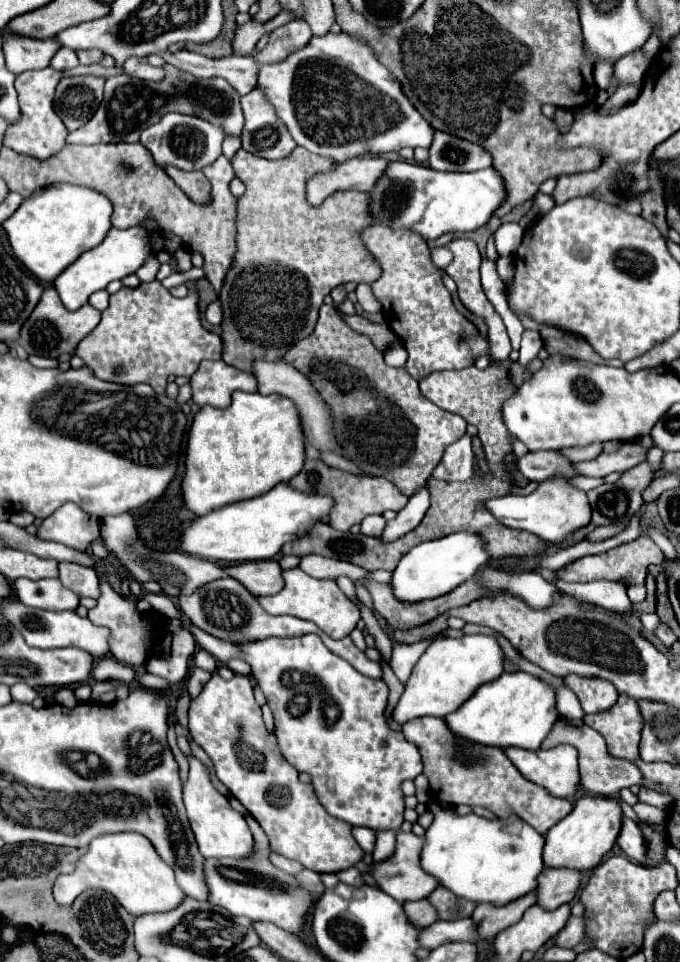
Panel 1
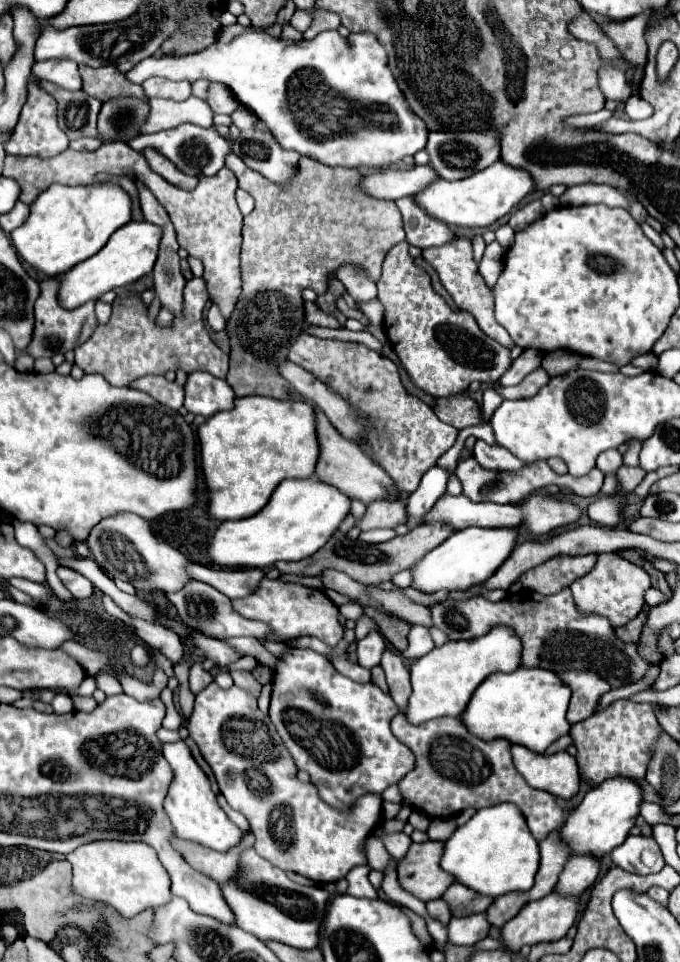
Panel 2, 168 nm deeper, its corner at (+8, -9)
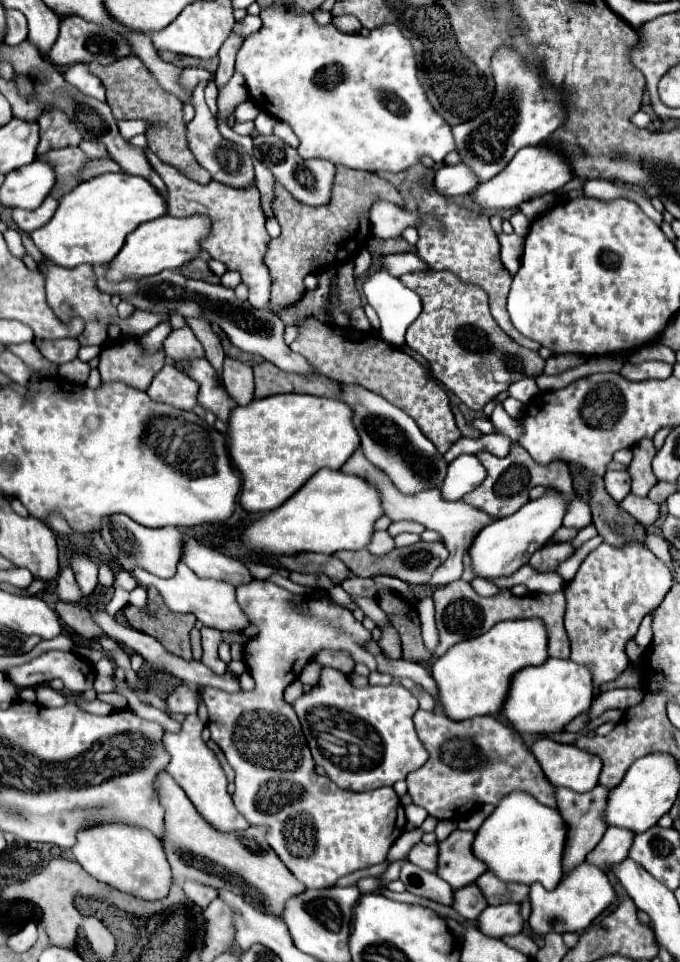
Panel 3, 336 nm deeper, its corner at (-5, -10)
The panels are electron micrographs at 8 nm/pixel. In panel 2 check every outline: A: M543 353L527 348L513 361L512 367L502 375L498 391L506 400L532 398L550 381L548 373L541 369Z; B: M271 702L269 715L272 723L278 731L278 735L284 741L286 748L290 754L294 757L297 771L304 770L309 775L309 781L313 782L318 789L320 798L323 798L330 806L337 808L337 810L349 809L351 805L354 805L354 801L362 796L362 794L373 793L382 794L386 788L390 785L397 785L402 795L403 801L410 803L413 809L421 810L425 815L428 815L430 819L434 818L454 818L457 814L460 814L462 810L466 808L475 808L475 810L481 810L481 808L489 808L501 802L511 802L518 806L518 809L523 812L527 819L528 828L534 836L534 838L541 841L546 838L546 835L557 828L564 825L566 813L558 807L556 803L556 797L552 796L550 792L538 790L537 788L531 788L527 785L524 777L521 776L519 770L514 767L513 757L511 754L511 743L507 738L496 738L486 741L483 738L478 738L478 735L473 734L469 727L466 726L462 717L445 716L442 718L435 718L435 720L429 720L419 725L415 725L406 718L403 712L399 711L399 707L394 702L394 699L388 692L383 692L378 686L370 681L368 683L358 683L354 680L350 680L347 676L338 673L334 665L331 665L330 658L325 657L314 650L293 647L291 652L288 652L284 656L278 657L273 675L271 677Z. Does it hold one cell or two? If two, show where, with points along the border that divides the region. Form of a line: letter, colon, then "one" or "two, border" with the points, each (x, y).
A: two, border (540, 367), (528, 373), (513, 386), (498, 386)
B: two, border (399, 711), (390, 720), (390, 728), (393, 734), (413, 754), (414, 765), (397, 784)

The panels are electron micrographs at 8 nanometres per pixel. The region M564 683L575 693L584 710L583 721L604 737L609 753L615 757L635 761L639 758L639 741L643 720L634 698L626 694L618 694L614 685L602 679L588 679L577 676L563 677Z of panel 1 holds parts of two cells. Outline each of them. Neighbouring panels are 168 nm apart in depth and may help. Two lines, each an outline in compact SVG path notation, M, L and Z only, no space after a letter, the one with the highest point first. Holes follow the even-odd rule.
M577 676L563 677L564 683L575 693L587 715L608 711L618 701L619 694L610 682Z
M619 694L618 701L608 711L584 714L584 723L604 737L609 753L635 761L639 758L639 741L643 720L634 698Z

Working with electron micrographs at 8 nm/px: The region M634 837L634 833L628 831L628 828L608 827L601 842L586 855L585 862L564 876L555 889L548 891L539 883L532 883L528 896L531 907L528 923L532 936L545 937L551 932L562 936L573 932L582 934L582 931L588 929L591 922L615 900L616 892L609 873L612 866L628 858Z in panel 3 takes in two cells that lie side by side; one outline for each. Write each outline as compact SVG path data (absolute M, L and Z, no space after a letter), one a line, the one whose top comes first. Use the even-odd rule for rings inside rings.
M608 827L601 842L586 855L585 862L598 867L603 873L611 873L612 866L628 858L634 837L628 828Z
M588 862L580 863L572 869L562 881L548 891L539 883L532 883L528 901L531 907L529 927L532 936L545 937L548 933L555 932L559 935L565 933L579 933L588 929L591 922L601 915L616 898L610 875L603 873L598 867L591 866Z

